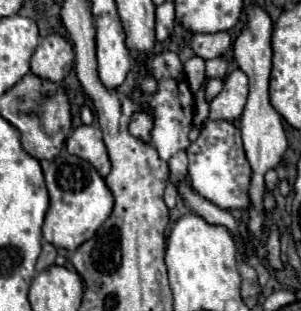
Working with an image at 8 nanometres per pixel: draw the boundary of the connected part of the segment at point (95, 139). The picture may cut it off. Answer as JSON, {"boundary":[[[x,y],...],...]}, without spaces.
{"boundary":[[[80,125],[78,129],[74,129],[66,141],[66,147],[72,155],[82,157],[84,161],[88,161],[90,165],[94,165],[94,169],[98,169],[98,173],[102,177],[106,177],[110,173],[110,159],[102,141],[102,131],[96,125]]]}

